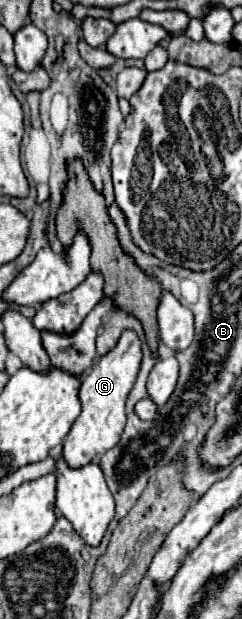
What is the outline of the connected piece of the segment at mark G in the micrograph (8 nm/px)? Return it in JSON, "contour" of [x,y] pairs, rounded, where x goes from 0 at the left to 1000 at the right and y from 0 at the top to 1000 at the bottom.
{"contour":[[[512,535],[488,557],[421,580],[405,580],[364,603],[339,606],[347,612],[347,619],[331,622],[339,664],[256,716],[256,742],[264,748],[281,748],[281,754],[298,758],[347,754],[488,716],[521,687],[512,651],[562,616],[579,580],[587,580],[587,564],[570,544],[554,541],[554,535]]]}

